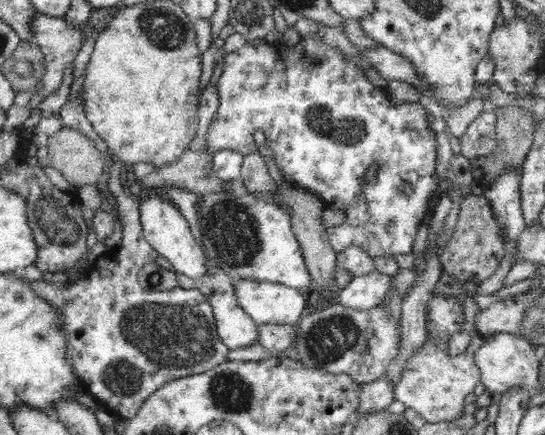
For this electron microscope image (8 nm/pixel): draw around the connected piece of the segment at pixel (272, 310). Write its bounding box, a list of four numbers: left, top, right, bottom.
[233,279,311,324]

